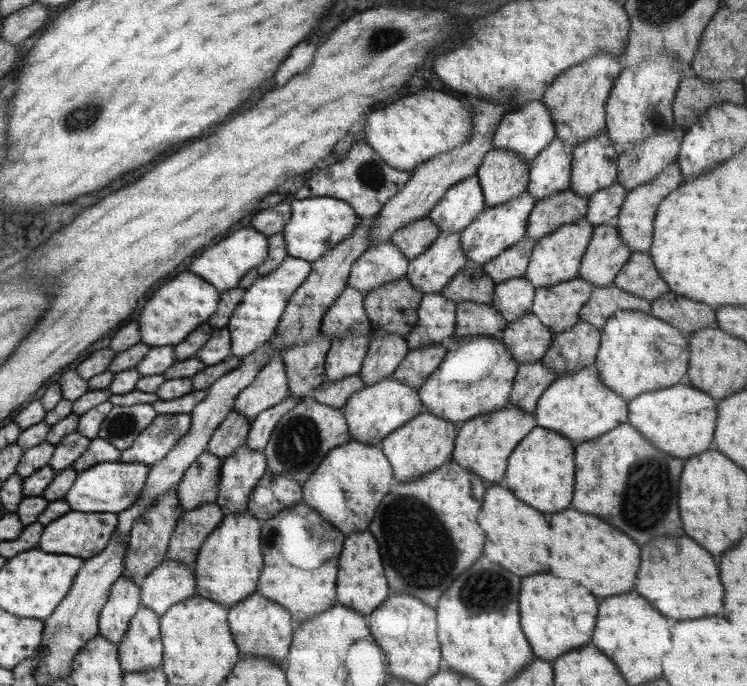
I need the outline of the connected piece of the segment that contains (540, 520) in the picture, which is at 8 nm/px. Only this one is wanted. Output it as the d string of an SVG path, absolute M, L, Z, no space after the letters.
M502 484L486 487L481 508L477 512L477 524L485 530L483 556L515 576L529 576L535 572L547 572L547 520L541 512L521 504Z

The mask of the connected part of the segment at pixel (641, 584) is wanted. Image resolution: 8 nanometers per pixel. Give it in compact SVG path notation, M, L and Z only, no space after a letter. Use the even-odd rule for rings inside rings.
M657 536L641 546L641 564L635 578L635 590L659 614L675 620L693 620L713 616L721 608L723 588L717 566L699 544L685 536ZM649 554L679 554L679 556L649 556Z

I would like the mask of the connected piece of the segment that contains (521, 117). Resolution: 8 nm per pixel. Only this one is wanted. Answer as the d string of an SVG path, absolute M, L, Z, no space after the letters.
M533 100L512 113L507 112L495 126L491 149L509 149L525 163L535 159L555 137L555 127L542 100Z

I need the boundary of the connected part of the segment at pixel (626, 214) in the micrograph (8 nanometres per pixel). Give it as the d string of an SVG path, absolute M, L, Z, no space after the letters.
M673 161L659 175L655 176L653 180L639 185L639 187L632 188L630 191L626 191L623 204L620 206L619 214L616 216L613 224L615 229L617 229L617 233L619 233L619 239L627 245L629 252L648 252L652 244L653 219L655 218L657 207L659 207L659 203L665 199L667 194L673 192L682 183L681 178L679 165L677 165L676 161Z

